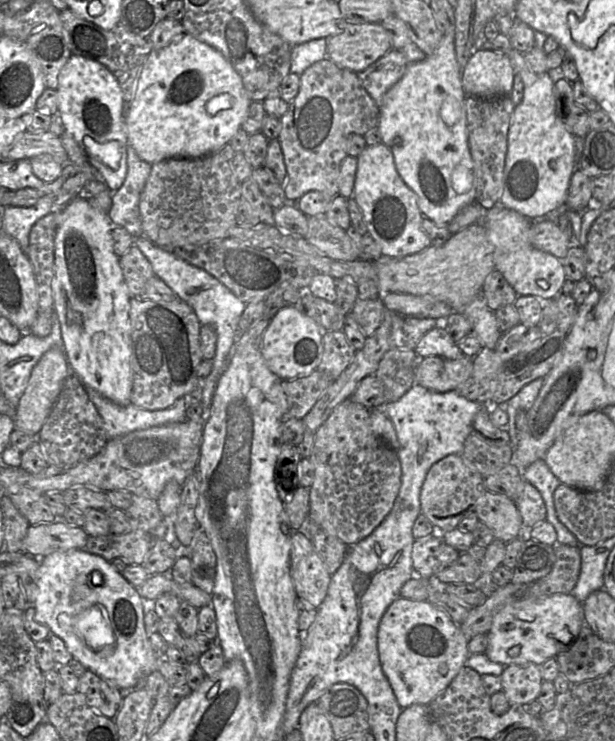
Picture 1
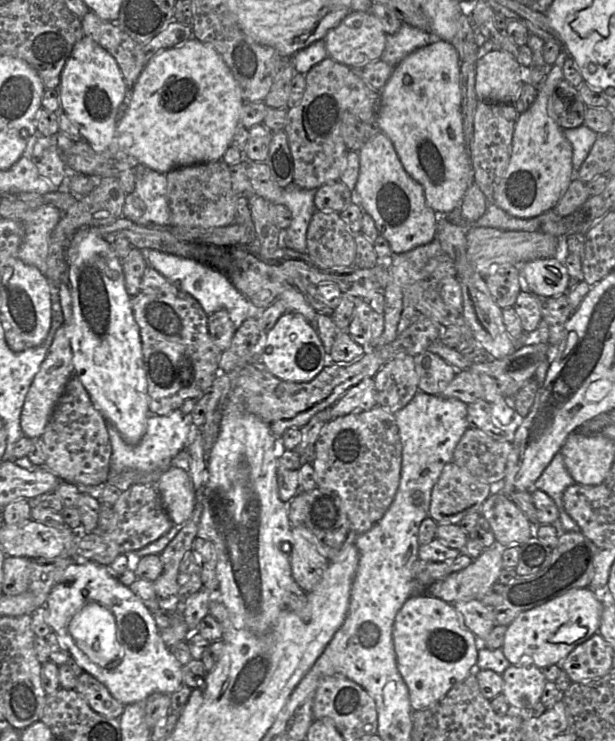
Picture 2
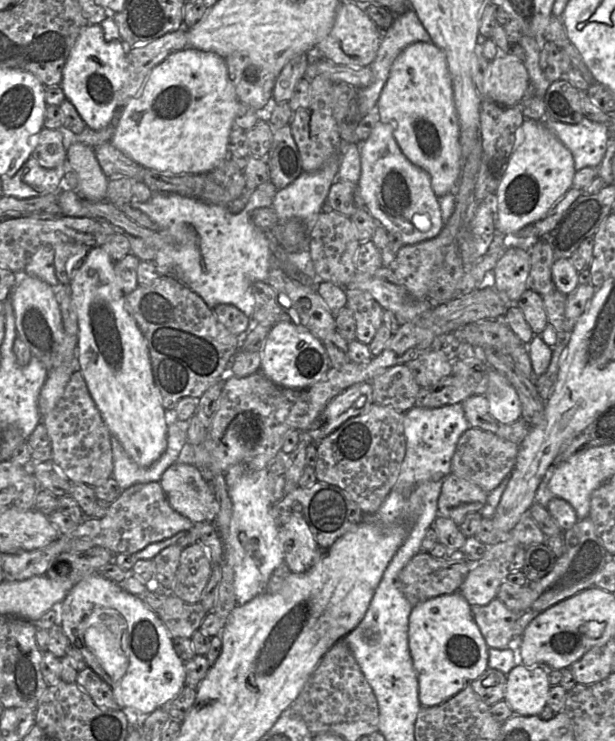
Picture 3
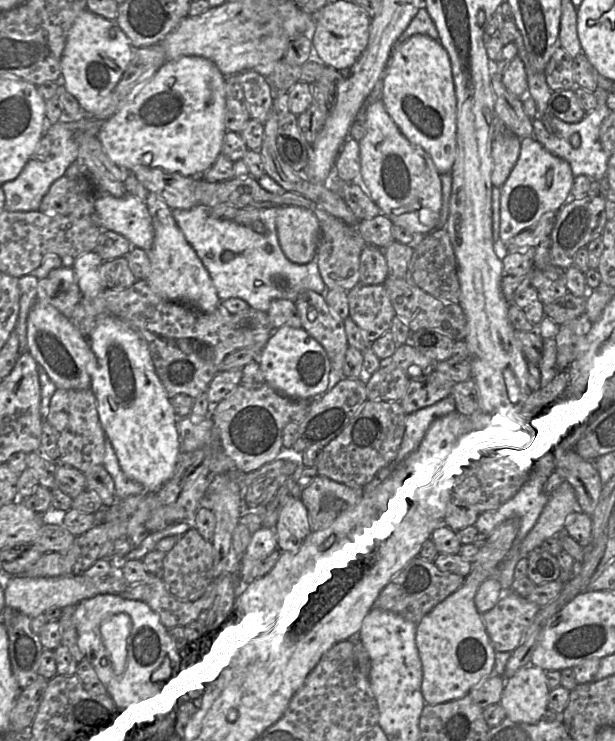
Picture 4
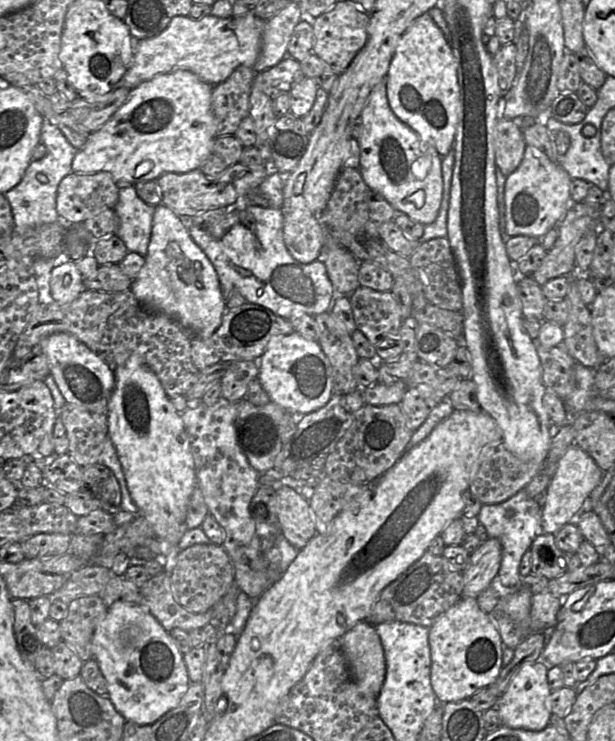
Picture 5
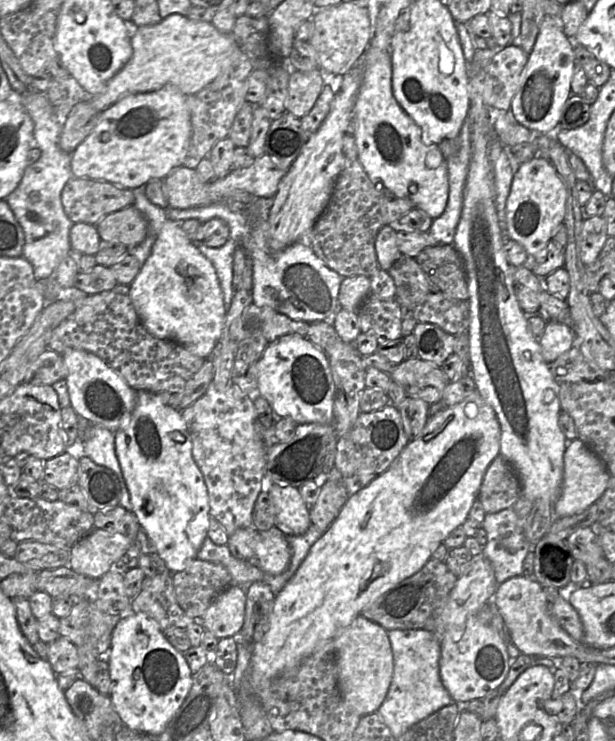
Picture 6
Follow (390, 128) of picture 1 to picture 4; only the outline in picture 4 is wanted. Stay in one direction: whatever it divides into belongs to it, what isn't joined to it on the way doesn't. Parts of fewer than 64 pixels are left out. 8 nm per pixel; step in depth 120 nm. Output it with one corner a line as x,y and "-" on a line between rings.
414,34
396,45
384,71
381,100
402,134
431,157
439,174
451,173
457,155
457,98
450,58
442,44

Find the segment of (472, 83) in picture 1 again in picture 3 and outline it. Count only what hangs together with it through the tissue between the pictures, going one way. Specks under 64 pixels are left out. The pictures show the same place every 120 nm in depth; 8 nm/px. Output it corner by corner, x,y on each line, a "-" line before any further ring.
500,53
490,61
484,76
487,98
503,106
520,105
530,82
527,68
518,57

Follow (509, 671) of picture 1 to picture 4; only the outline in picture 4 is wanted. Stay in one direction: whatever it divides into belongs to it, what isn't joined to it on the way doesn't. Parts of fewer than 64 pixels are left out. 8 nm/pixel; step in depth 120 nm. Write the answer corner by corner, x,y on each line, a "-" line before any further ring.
527,665
506,679
500,704
508,719
535,724
543,719
548,709
549,691
545,670

